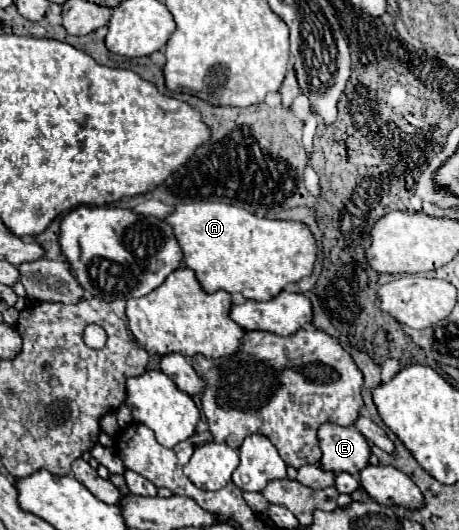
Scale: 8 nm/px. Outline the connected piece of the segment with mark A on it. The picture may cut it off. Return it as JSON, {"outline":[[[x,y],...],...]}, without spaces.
{"outline":[[[192,202],[192,204],[178,204],[174,212],[166,218],[168,224],[174,226],[174,234],[184,250],[184,262],[192,268],[206,292],[226,290],[230,294],[240,292],[244,298],[250,300],[272,300],[278,296],[286,284],[298,282],[314,272],[318,244],[314,234],[310,232],[308,224],[294,222],[294,220],[270,220],[258,218],[256,214],[222,202]]]}

